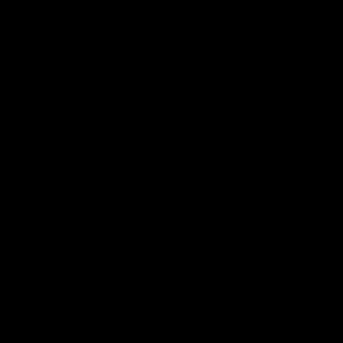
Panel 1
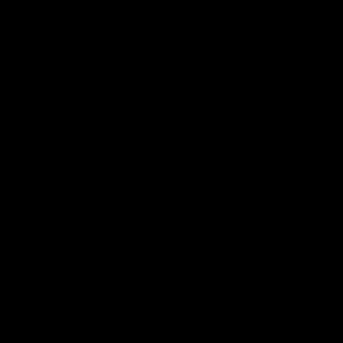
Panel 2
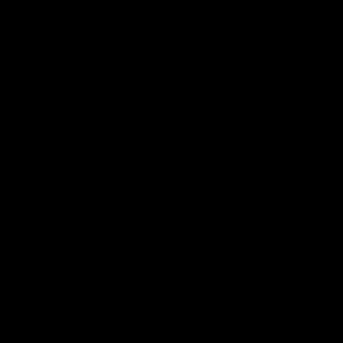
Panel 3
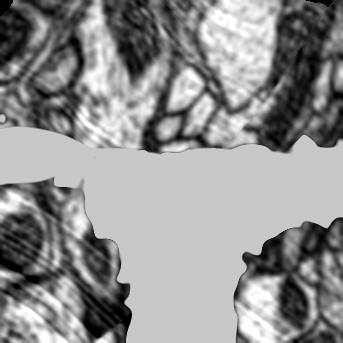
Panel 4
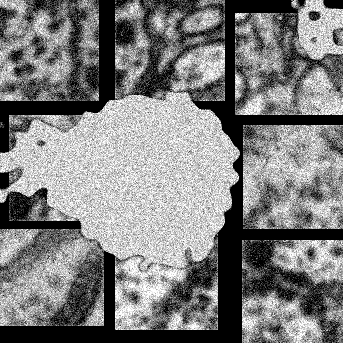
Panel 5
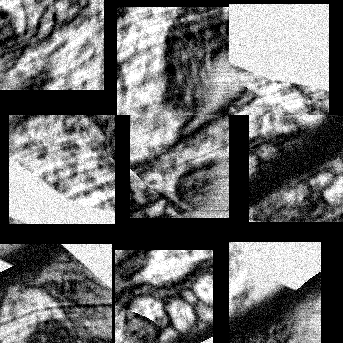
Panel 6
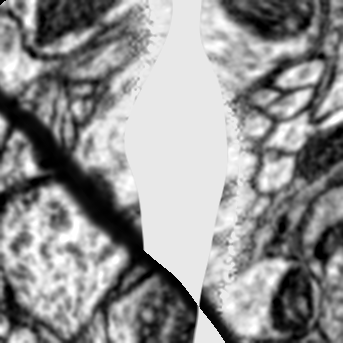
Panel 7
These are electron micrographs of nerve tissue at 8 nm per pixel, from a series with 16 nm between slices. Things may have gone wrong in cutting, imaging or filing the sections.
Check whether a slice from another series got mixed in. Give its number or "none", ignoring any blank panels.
5

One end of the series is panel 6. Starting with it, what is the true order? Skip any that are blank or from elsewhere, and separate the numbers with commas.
6, 7, 4

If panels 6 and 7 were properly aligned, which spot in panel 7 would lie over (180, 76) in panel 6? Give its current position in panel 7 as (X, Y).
(275, 16)

